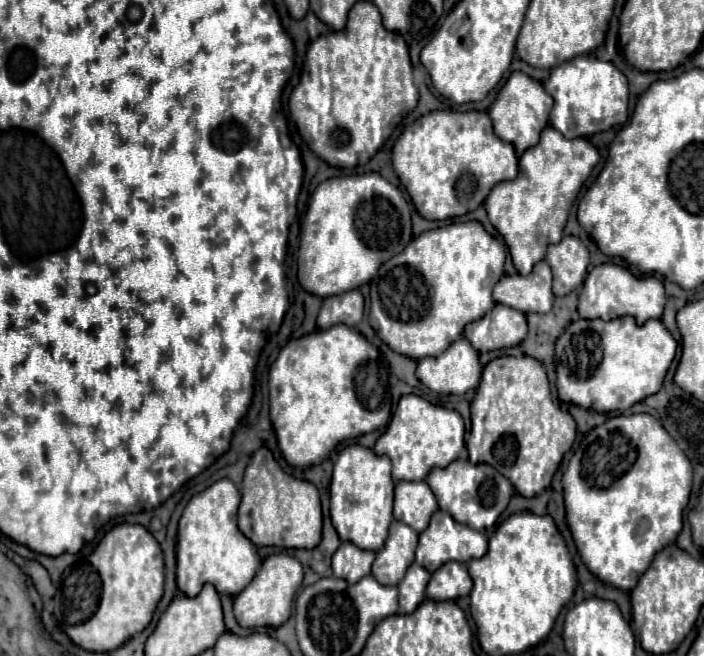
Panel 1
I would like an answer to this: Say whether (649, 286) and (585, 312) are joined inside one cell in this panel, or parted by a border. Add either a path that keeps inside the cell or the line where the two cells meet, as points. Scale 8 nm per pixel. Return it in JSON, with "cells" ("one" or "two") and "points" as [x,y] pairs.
{"cells":"one","points":[[618,306],[606,300]]}

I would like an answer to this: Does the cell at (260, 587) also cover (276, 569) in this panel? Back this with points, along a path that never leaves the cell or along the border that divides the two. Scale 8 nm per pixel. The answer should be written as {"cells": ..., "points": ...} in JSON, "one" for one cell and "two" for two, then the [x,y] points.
{"cells":"one","points":[[272,579]]}

